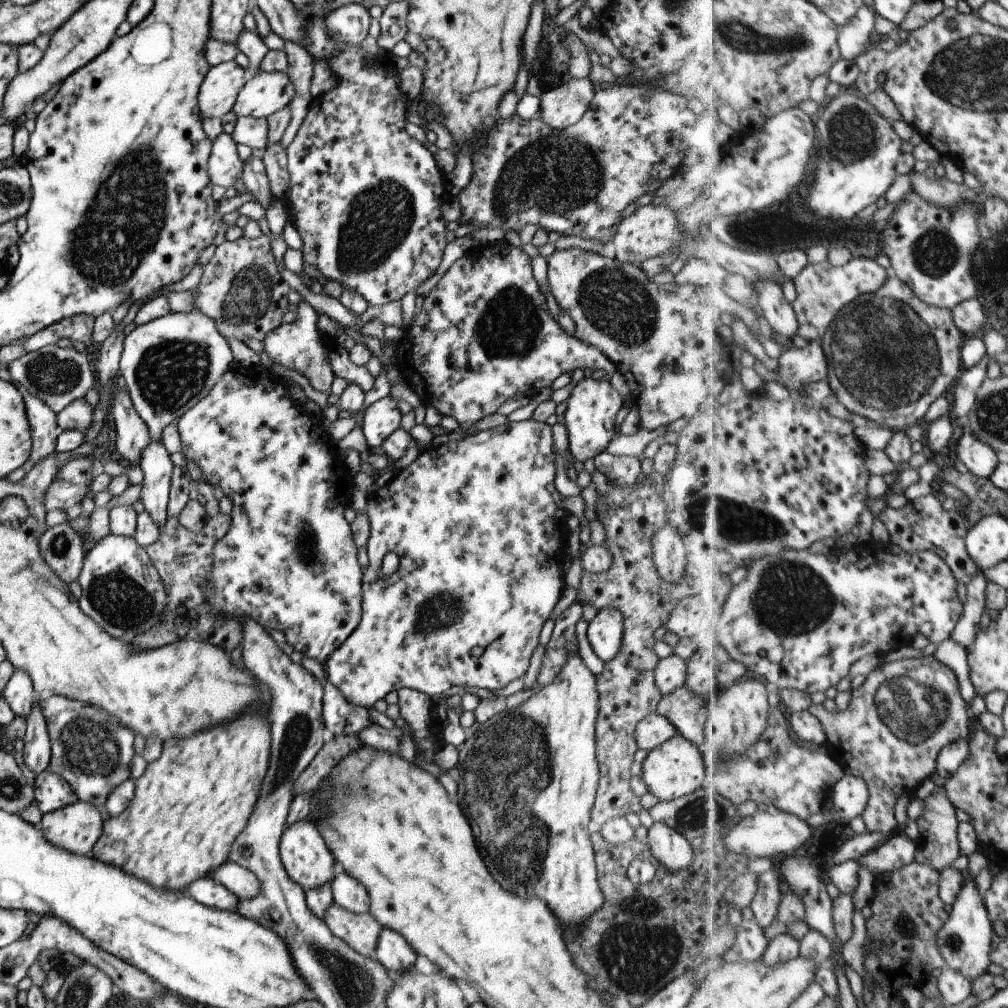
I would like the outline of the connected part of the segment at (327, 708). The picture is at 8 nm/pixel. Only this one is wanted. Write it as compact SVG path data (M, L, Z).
M330 683L322 686L322 718L324 727L333 734L357 735L363 728L371 726L367 710L363 707L351 706Z

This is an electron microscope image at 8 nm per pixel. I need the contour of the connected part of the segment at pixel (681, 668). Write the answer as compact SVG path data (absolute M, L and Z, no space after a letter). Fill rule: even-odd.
M673 654L661 658L653 669L655 688L660 695L669 694L677 687L683 686L686 677L686 662Z

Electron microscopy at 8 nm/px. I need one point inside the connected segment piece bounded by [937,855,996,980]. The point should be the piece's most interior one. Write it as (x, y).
(965, 940)

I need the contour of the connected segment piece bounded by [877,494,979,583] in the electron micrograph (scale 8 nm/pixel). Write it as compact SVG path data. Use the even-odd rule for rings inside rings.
M928 494L908 502L905 508L884 507L877 518L888 529L890 541L897 544L902 551L909 554L934 551L947 561L949 568L953 571L953 576L958 581L966 583L979 572L978 564L967 550L966 538L970 527L967 518L959 508L947 511L942 503L935 494Z

